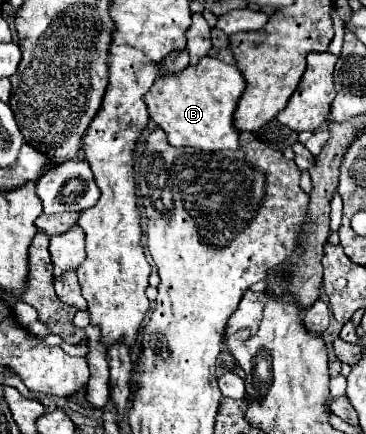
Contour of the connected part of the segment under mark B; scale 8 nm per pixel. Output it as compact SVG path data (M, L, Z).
M202 57L198 65L188 65L180 73L158 75L146 93L150 119L164 129L168 143L174 147L194 147L202 151L238 149L240 131L234 125L234 111L246 89L238 67L216 57Z

